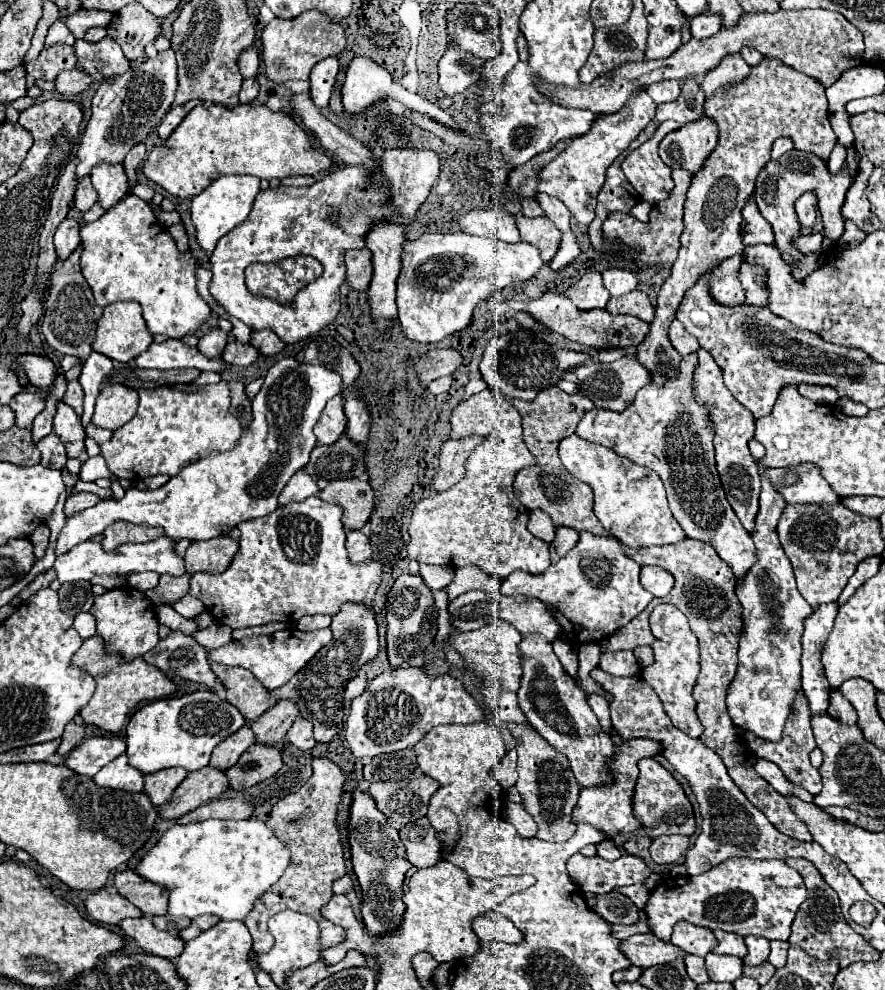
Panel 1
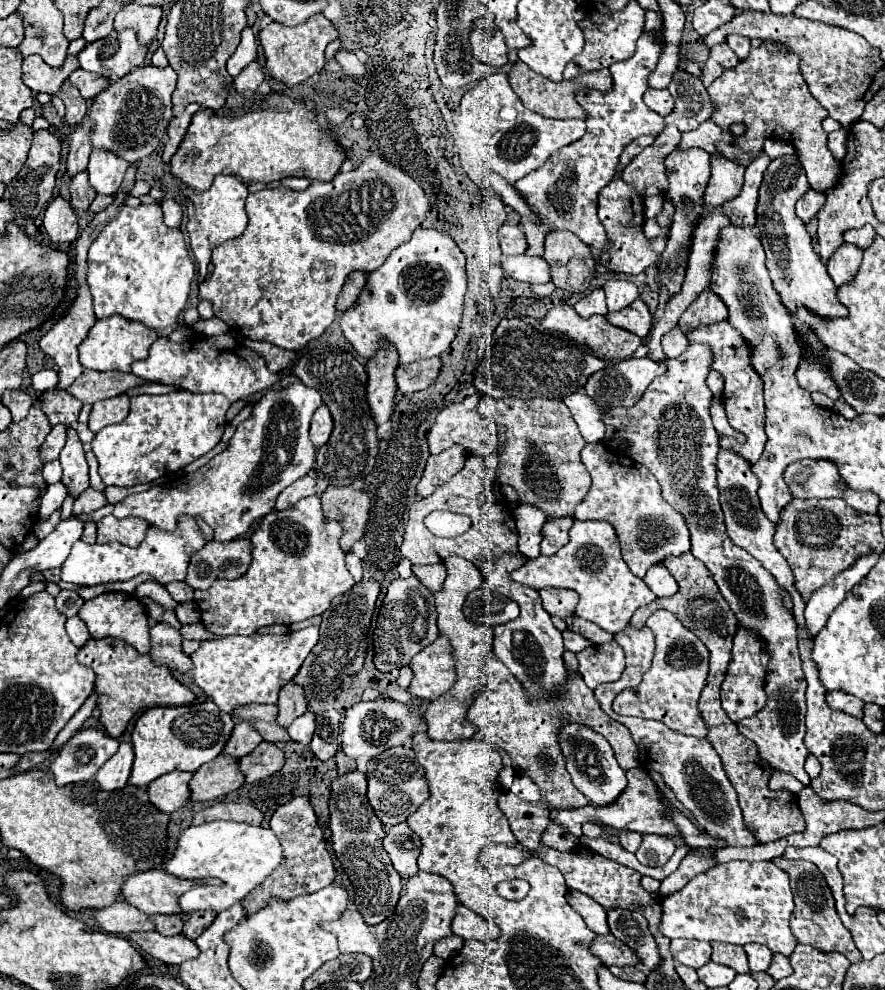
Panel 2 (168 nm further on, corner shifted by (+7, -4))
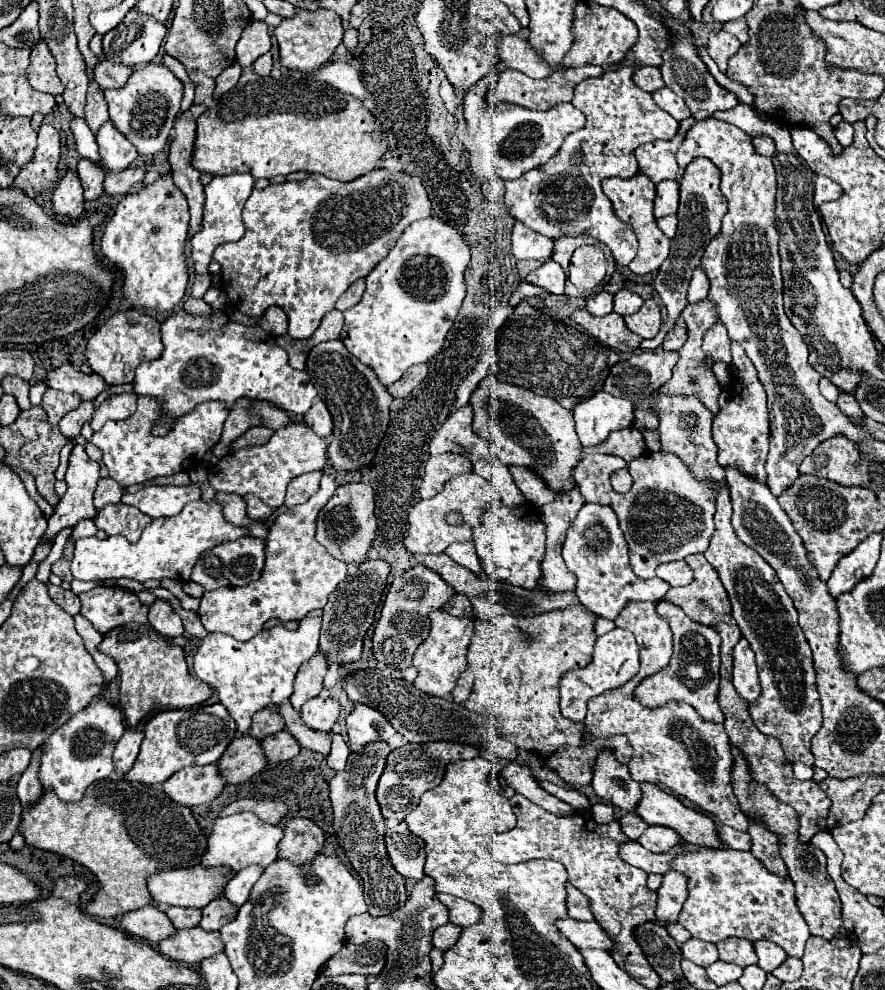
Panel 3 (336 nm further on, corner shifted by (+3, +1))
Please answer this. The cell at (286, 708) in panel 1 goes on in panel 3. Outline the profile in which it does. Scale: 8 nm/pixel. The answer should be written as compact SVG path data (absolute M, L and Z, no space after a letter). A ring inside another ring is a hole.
M315 653L309 661L305 661L299 667L299 673L295 677L295 691L291 695L293 709L301 709L305 701L317 697L323 687L323 675L327 673L327 663L323 653Z

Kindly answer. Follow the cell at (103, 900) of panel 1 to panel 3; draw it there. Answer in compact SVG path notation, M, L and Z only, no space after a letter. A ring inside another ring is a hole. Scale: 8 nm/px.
M155 905L139 907L137 911L125 913L121 917L121 929L125 929L127 933L131 933L135 937L147 939L151 943L157 943L175 933L167 915L163 911L159 911Z

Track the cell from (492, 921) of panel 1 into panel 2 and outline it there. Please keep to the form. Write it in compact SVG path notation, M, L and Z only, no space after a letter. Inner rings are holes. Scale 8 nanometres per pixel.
M457 906L457 914L451 922L451 930L453 934L465 938L465 940L485 940L485 938L497 938L497 926L493 926L489 920L485 920L483 916L475 914L473 910L465 908L465 906Z

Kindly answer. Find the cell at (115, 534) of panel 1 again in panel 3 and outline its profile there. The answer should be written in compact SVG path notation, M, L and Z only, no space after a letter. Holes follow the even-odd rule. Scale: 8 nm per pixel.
M123 503L103 507L95 519L97 527L103 529L107 535L123 535L133 543L139 541L141 531L149 525L149 521L149 515Z

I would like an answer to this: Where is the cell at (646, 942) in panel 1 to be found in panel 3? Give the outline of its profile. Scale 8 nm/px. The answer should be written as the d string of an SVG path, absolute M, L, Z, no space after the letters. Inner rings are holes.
M571 917L557 921L559 931L577 947L577 949L613 949L613 939L605 935L605 929L597 923L585 923L585 921L575 921Z

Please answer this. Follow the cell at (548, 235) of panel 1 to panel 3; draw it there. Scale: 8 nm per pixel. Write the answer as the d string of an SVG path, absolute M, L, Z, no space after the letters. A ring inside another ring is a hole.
M579 235L579 237L559 237L553 241L553 261L557 261L565 273L567 273L567 267L569 267L569 259L573 255L573 251L581 245L587 245L587 243L597 243L593 237L585 237L585 235Z

